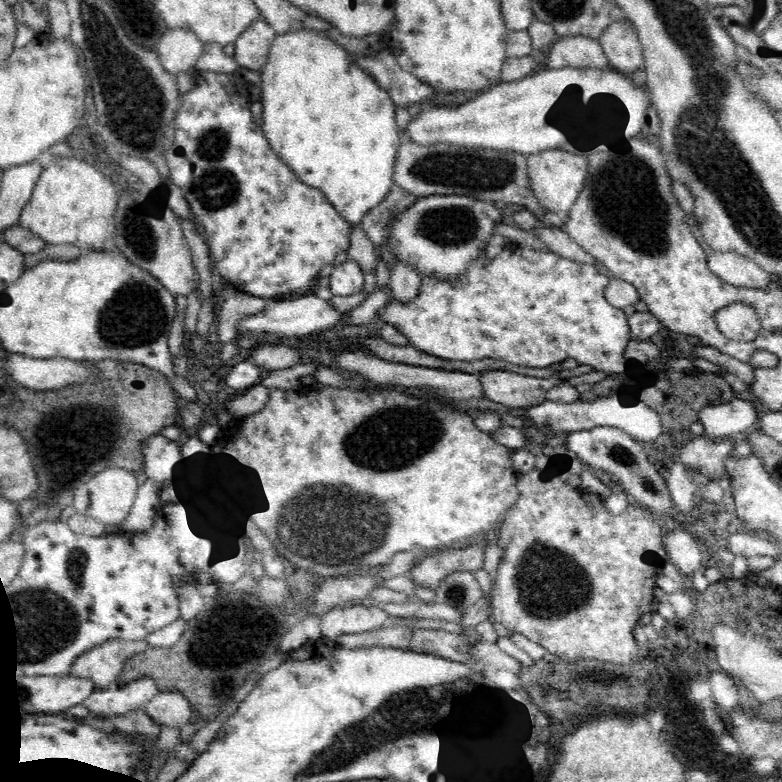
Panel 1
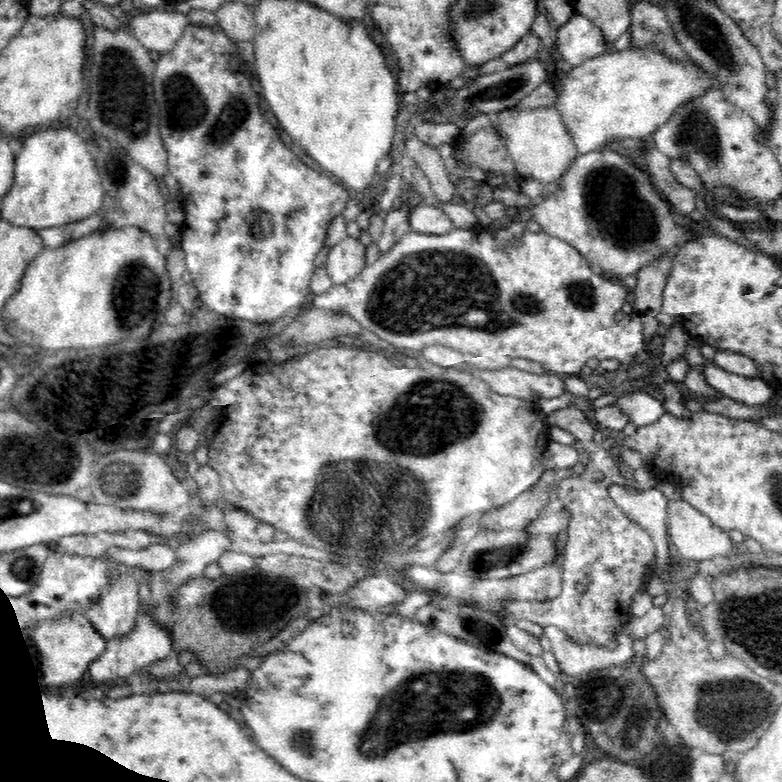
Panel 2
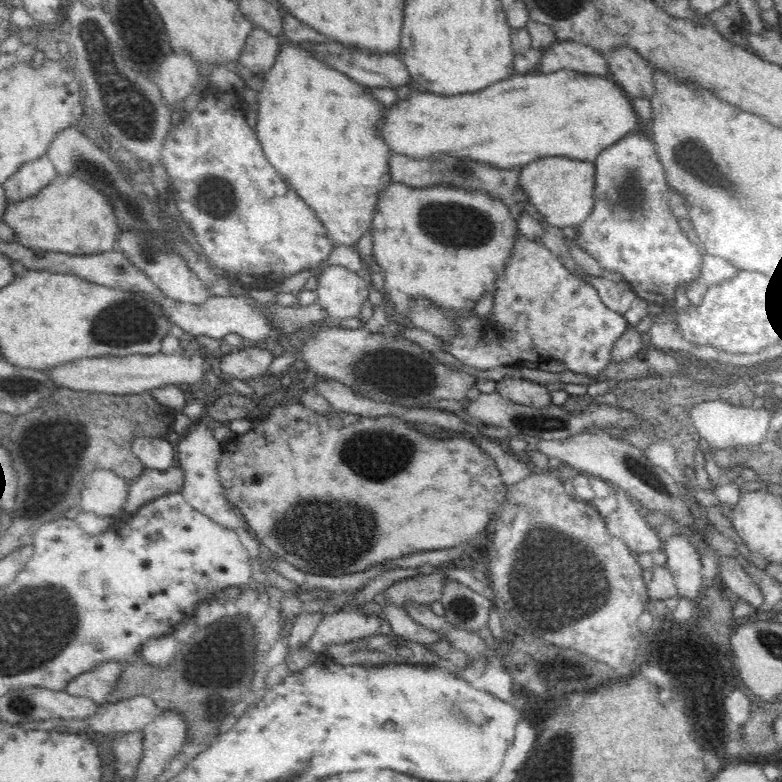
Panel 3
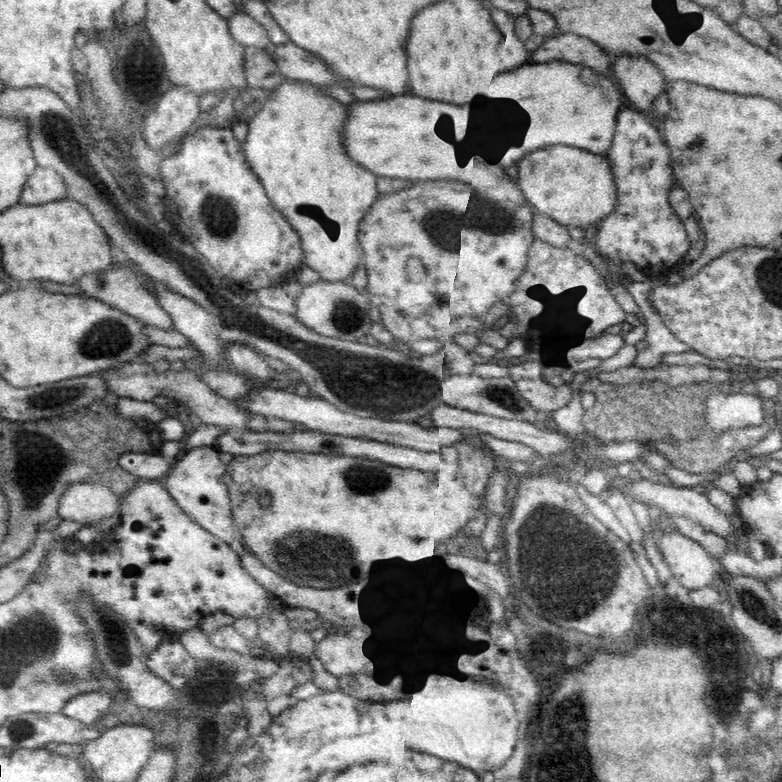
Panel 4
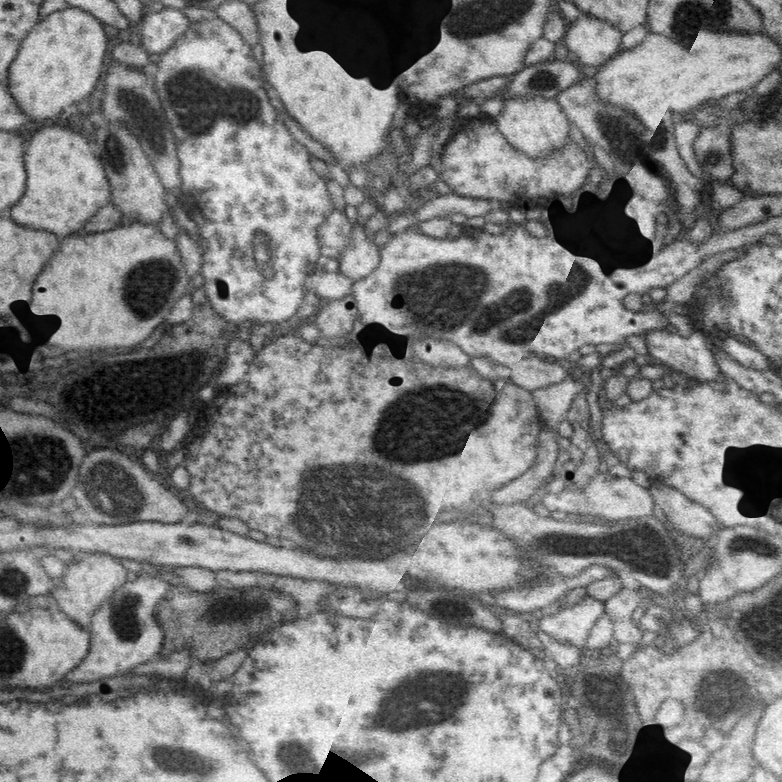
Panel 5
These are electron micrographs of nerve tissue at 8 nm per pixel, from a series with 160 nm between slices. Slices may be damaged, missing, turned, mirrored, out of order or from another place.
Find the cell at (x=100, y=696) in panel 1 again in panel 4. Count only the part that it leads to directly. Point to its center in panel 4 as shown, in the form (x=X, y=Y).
(x=118, y=756)

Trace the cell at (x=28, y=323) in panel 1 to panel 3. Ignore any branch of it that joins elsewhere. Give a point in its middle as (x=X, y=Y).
(x=44, y=319)

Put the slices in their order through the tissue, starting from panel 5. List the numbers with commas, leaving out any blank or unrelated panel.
5, 2, 1, 3, 4

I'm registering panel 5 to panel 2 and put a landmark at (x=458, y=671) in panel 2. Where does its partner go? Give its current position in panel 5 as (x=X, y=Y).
(x=452, y=663)

